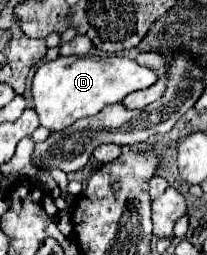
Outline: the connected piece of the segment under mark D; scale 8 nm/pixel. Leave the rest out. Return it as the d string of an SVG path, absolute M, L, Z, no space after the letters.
M109 55L101 59L91 57L61 57L45 61L33 77L33 105L43 127L51 131L63 131L77 119L97 115L105 105L121 103L133 91L147 89L157 81L157 73L141 67L135 59Z

